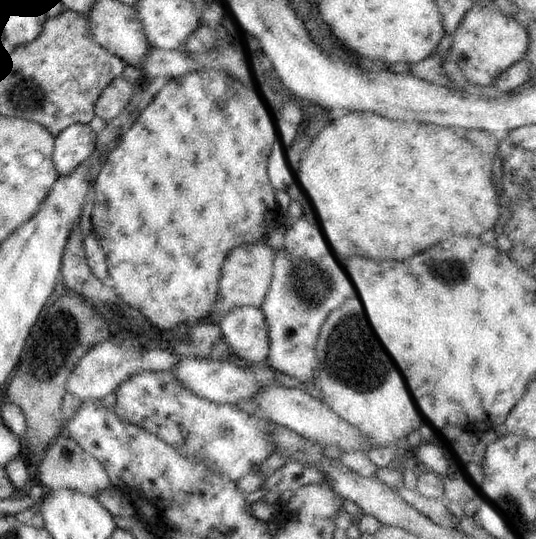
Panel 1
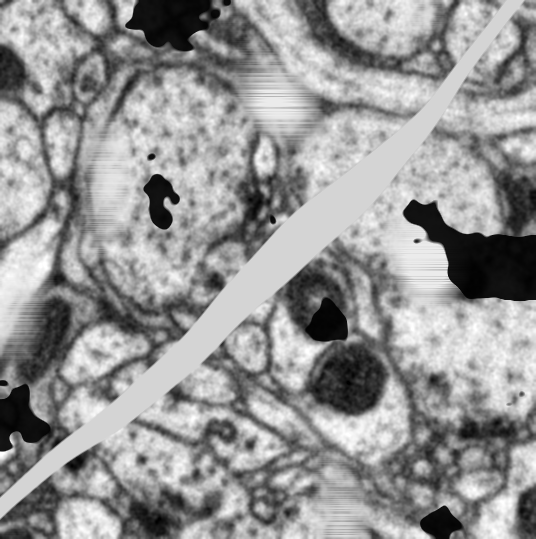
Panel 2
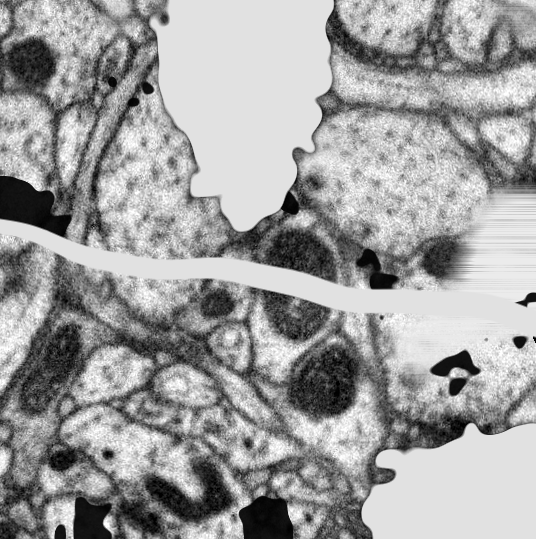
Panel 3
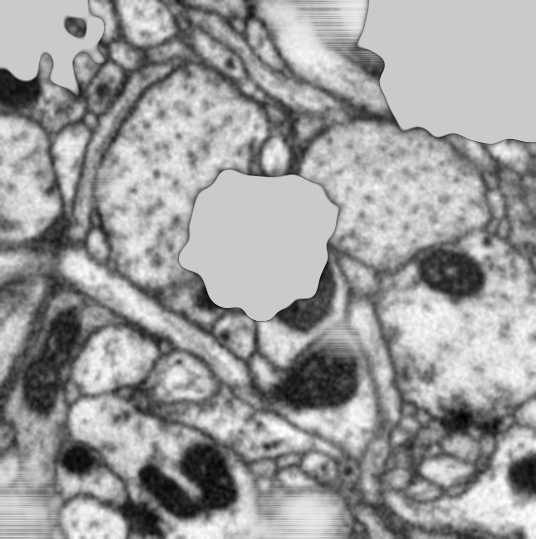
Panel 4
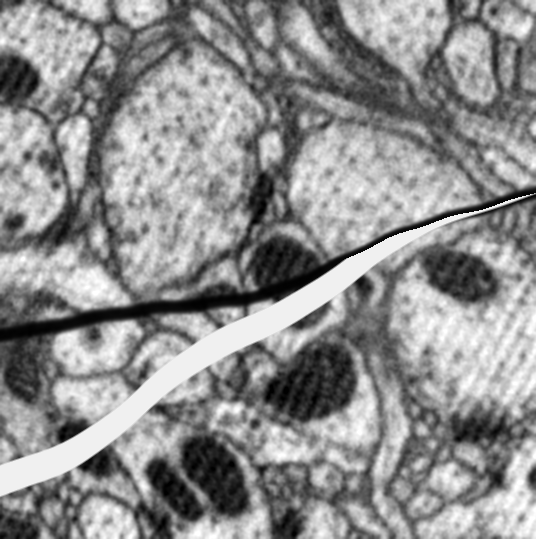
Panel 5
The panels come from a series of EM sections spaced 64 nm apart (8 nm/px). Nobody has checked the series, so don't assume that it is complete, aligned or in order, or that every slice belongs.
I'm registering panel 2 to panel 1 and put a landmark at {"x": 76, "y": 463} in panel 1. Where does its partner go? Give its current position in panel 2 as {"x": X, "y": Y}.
{"x": 81, "y": 466}

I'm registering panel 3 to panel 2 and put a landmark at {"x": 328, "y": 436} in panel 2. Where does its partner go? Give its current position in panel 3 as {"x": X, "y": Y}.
{"x": 312, "y": 438}

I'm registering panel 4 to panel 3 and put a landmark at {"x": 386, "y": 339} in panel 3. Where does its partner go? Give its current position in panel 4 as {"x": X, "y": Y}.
{"x": 390, "y": 330}

